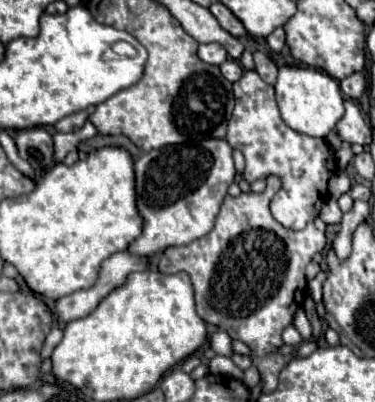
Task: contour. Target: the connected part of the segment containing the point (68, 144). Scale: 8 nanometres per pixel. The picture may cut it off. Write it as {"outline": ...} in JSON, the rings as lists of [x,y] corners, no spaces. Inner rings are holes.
{"outline":[[[86,121],[84,127],[74,131],[74,133],[56,133],[54,135],[54,159],[62,161],[66,157],[66,153],[76,151],[80,143],[92,139],[96,133],[98,131],[96,131],[96,127],[90,121]]]}

